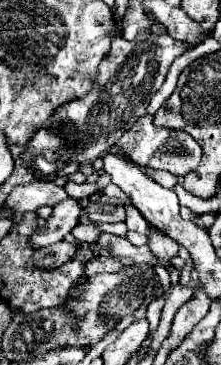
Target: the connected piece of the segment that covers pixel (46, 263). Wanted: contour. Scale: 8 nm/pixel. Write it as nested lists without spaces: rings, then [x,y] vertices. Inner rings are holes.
[[[58,241],[54,245],[38,249],[34,253],[34,263],[40,269],[54,269],[54,267],[60,267],[62,263],[66,263],[68,259],[72,259],[74,253],[76,253],[76,245],[74,243]]]

